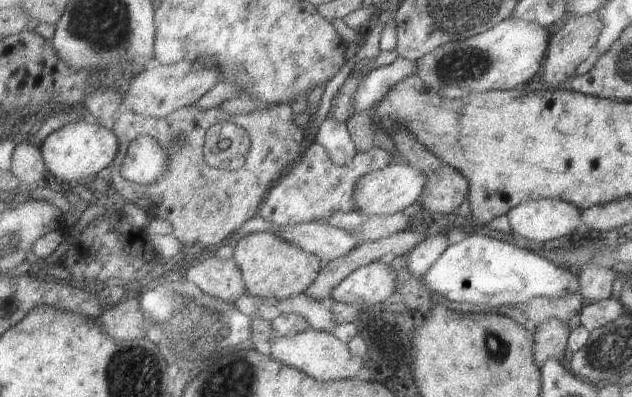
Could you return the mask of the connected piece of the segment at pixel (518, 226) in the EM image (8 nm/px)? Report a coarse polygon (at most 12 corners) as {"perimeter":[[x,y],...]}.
{"perimeter":[[556,199],[519,203],[505,214],[533,243],[574,236],[581,215]]}

